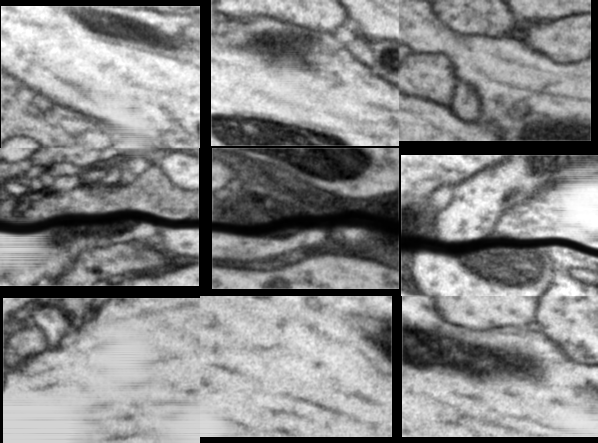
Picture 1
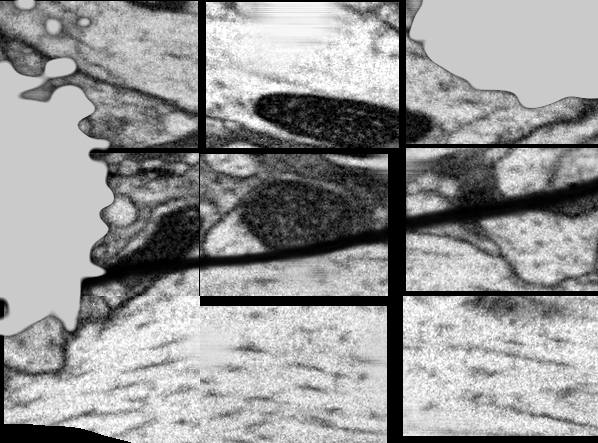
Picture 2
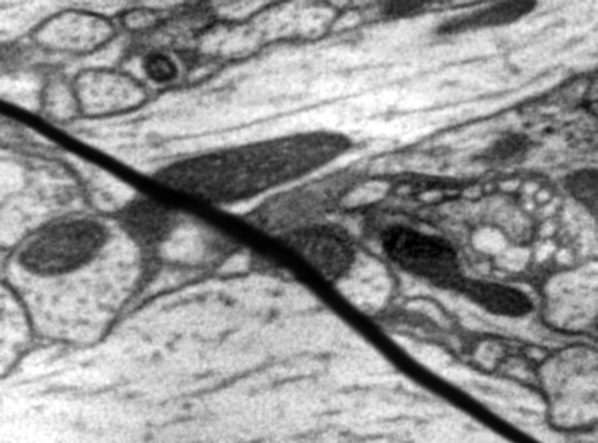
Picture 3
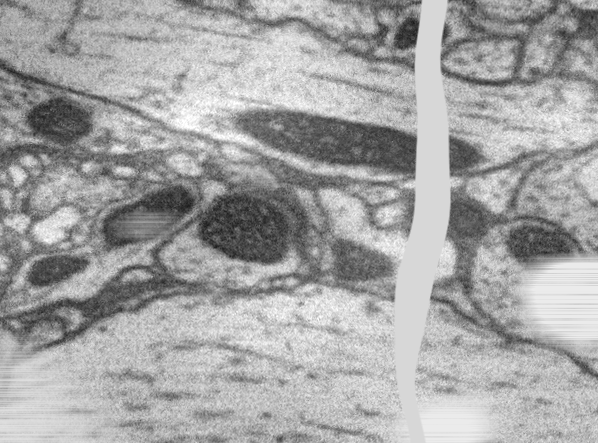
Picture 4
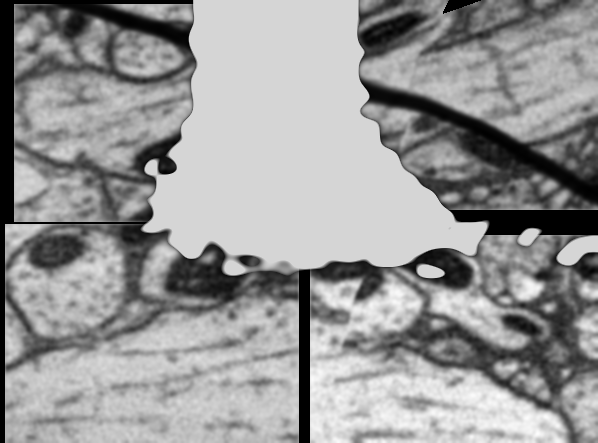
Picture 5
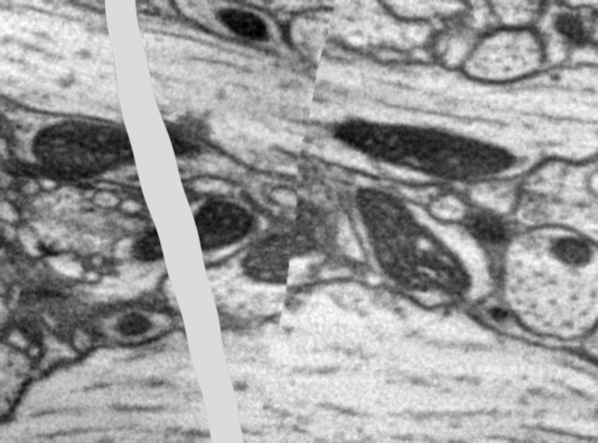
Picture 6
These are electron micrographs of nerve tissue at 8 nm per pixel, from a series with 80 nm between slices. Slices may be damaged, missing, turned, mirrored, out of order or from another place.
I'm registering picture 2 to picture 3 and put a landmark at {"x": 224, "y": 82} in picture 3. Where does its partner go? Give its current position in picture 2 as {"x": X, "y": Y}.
{"x": 378, "y": 37}

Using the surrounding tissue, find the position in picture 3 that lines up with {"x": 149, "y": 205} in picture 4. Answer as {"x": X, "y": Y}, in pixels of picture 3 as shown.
{"x": 408, "y": 232}

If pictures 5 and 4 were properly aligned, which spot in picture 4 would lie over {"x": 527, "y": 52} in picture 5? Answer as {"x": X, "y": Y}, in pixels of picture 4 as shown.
{"x": 51, "y": 1}

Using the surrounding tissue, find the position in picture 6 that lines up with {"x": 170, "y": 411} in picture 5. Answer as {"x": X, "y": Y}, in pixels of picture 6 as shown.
{"x": 442, "y": 403}

